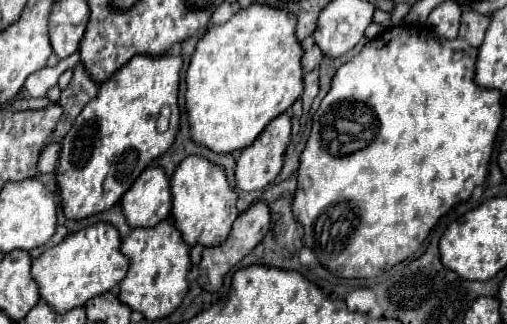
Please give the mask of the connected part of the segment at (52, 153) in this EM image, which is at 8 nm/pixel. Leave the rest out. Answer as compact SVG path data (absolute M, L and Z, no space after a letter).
M52 142L52 144L48 144L48 146L42 150L40 160L38 160L38 172L40 172L40 174L50 174L50 172L54 172L56 160L58 160L58 152L60 152L60 144L58 144L58 142Z

